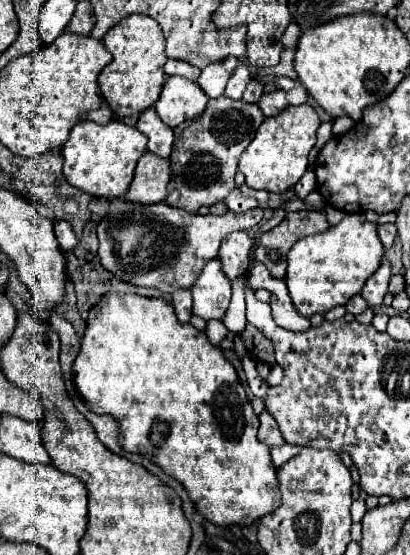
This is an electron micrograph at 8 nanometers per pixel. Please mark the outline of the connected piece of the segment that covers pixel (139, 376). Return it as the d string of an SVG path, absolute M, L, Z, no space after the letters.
M107 293L101 297L99 305L91 307L89 317L87 317L87 329L85 335L81 339L81 349L79 355L73 363L73 383L79 389L79 393L83 395L85 403L89 405L91 411L95 413L109 413L113 415L119 425L121 425L121 445L125 449L137 451L147 455L153 463L157 463L165 473L169 473L171 477L175 477L179 483L183 483L183 487L189 493L189 499L193 501L193 505L197 507L197 511L211 523L219 525L219 527L227 527L227 525L249 525L253 521L259 521L263 515L275 511L281 505L281 493L279 493L279 481L277 481L277 469L273 467L271 455L269 455L269 447L263 445L257 439L257 429L259 429L259 419L251 409L251 403L245 395L245 387L239 383L239 377L235 373L235 367L227 361L223 349L215 347L209 343L207 335L203 331L197 331L191 323L179 323L175 313L173 313L173 305L165 299L155 299L155 297L141 297L141 295L129 295L129 293Z

